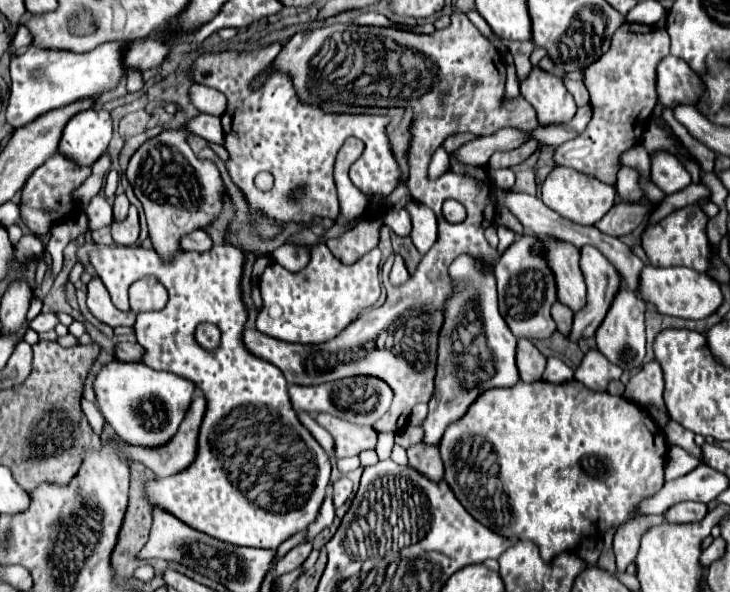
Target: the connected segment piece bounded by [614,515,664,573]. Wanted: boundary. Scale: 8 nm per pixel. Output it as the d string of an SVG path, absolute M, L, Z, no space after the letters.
M648 515L630 519L628 523L622 523L622 527L614 535L614 553L616 556L616 567L620 573L626 573L626 567L634 561L640 545L642 531L650 529L650 525L662 523L664 515Z

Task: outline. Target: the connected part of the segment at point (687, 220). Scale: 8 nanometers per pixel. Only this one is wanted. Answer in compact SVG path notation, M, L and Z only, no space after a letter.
M688 205L672 211L662 221L646 225L642 233L642 249L646 251L650 263L656 267L688 267L694 271L708 271L712 247L706 237L706 223L708 217L698 205Z

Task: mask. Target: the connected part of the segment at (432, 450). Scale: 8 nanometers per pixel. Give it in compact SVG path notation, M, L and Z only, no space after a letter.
M422 443L412 445L408 449L408 465L434 483L442 481L444 477L444 465L442 465L438 447L428 447Z

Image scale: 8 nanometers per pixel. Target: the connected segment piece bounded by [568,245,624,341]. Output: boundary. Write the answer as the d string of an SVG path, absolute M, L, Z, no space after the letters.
M580 247L580 269L588 287L588 303L582 311L574 315L574 325L570 333L570 341L578 341L580 337L592 337L596 327L600 327L618 287L622 287L624 279L614 271L612 263L596 249L596 247Z

